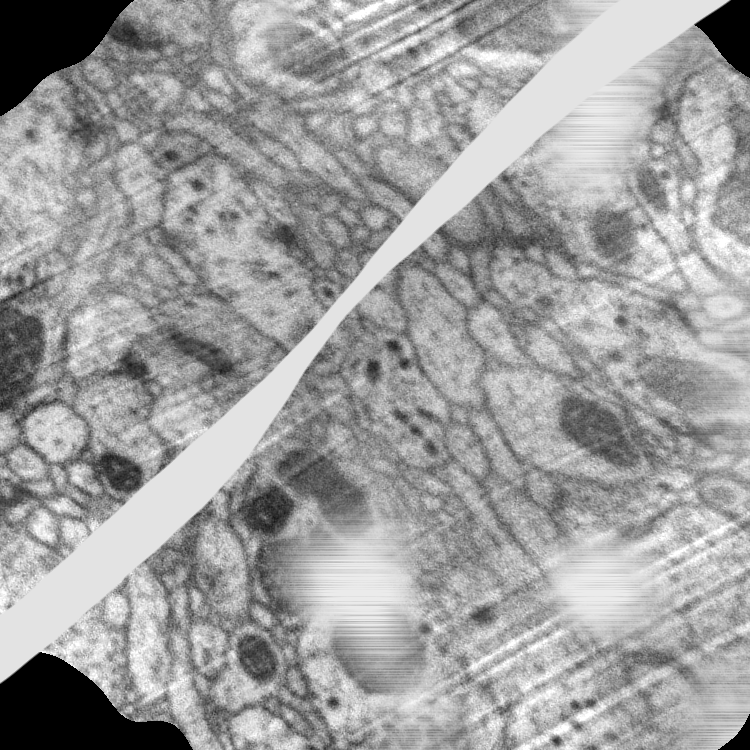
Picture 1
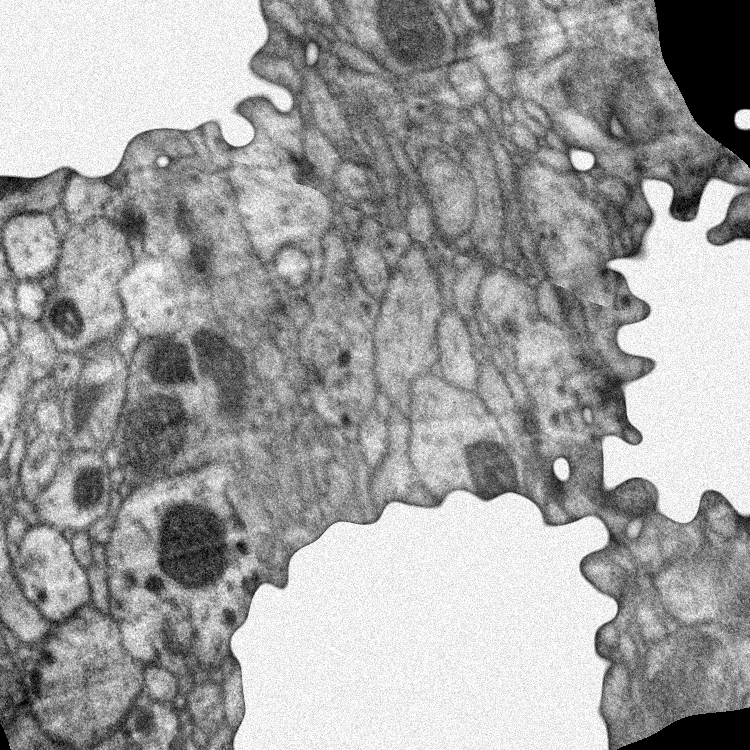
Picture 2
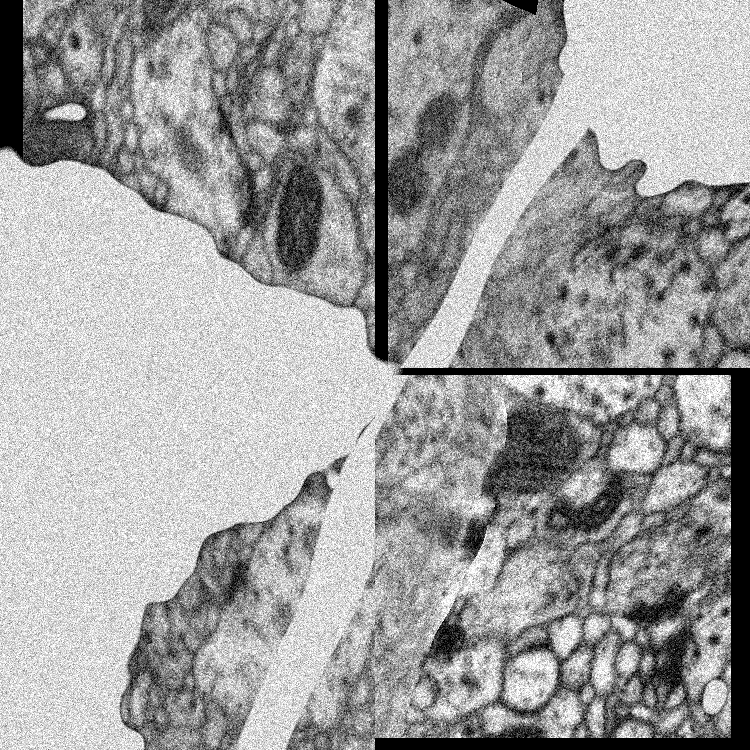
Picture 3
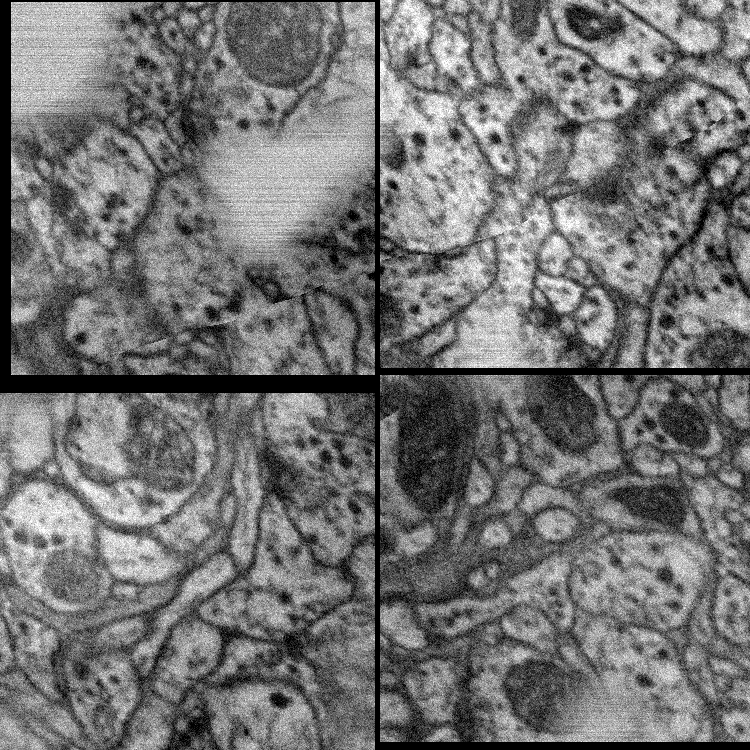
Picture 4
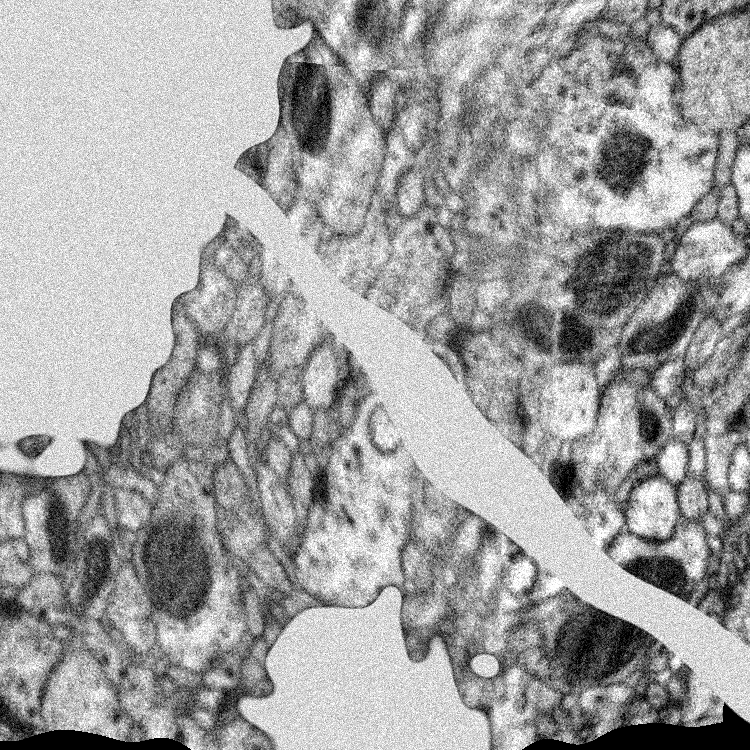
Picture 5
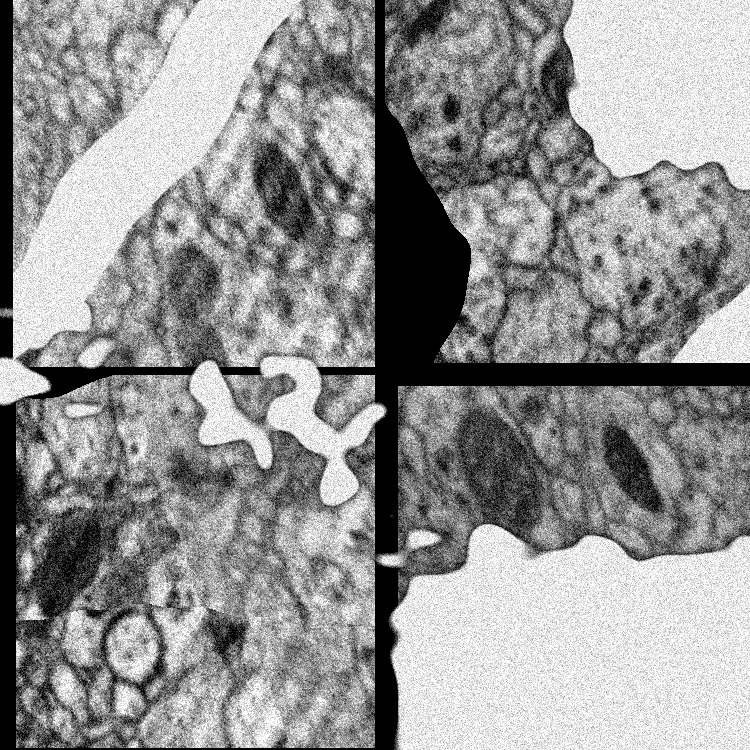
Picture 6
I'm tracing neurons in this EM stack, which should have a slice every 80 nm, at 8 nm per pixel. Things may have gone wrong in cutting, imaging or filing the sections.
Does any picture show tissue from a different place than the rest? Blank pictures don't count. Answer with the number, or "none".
4

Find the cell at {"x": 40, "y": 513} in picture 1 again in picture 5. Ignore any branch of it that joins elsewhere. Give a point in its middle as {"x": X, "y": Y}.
{"x": 743, "y": 475}

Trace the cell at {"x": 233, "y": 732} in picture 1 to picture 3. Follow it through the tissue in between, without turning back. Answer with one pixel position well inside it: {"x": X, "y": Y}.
{"x": 723, "y": 408}

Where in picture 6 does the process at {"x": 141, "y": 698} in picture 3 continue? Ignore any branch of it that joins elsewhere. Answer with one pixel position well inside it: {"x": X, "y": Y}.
{"x": 413, "y": 447}

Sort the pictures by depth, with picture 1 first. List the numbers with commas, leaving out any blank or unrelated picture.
1, 2, 5, 3, 6

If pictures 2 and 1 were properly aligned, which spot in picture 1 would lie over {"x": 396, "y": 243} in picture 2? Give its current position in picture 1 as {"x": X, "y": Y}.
{"x": 398, "y": 279}

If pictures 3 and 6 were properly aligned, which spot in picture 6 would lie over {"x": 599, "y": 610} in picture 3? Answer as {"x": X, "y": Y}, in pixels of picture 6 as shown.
{"x": 116, "y": 739}

